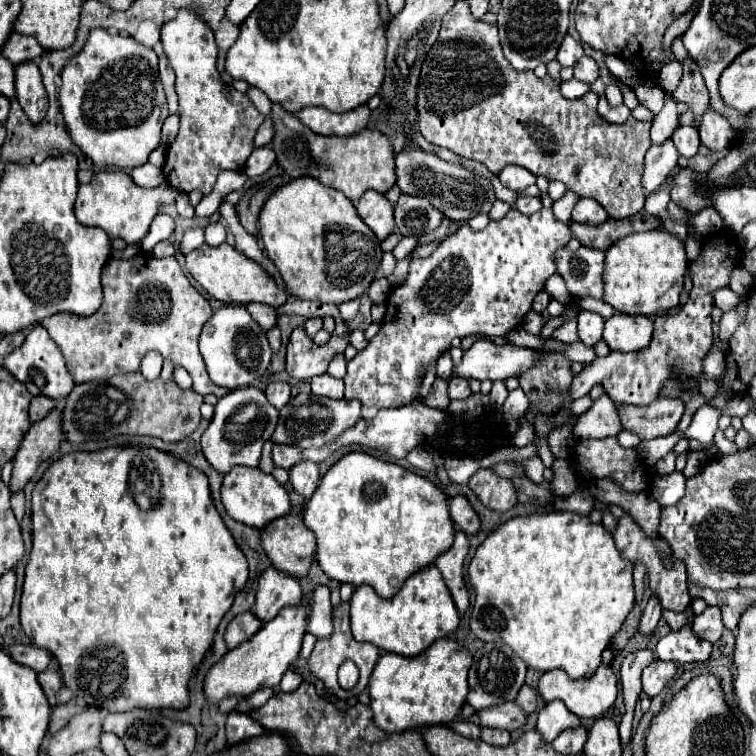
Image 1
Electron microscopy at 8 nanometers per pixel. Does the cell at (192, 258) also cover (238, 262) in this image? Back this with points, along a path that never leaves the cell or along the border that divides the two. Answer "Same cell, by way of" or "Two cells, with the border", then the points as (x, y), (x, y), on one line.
Same cell, by way of (201, 263), (219, 265)

